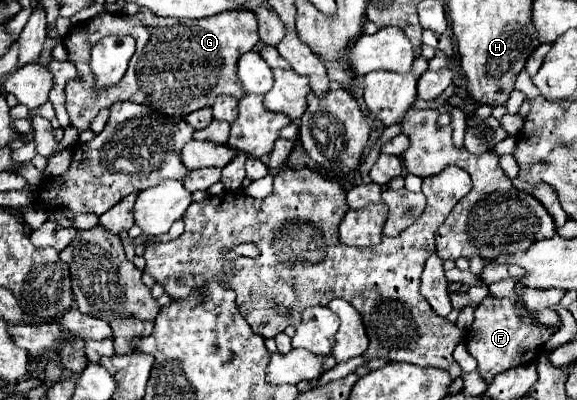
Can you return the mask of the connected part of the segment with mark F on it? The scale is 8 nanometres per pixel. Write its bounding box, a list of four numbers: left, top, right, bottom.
[467,296,557,382]

